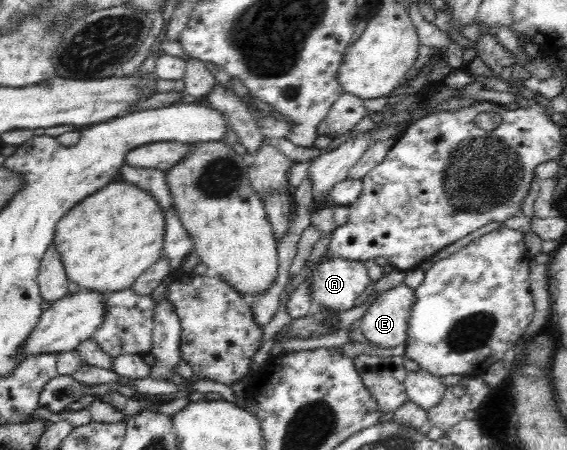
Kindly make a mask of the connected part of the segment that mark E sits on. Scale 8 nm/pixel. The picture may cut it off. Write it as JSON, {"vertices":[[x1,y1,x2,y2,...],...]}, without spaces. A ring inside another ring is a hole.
{"vertices":[[400,283,380,293,367,307,359,320,359,328,370,346,393,348,405,345,413,292,405,283]]}

